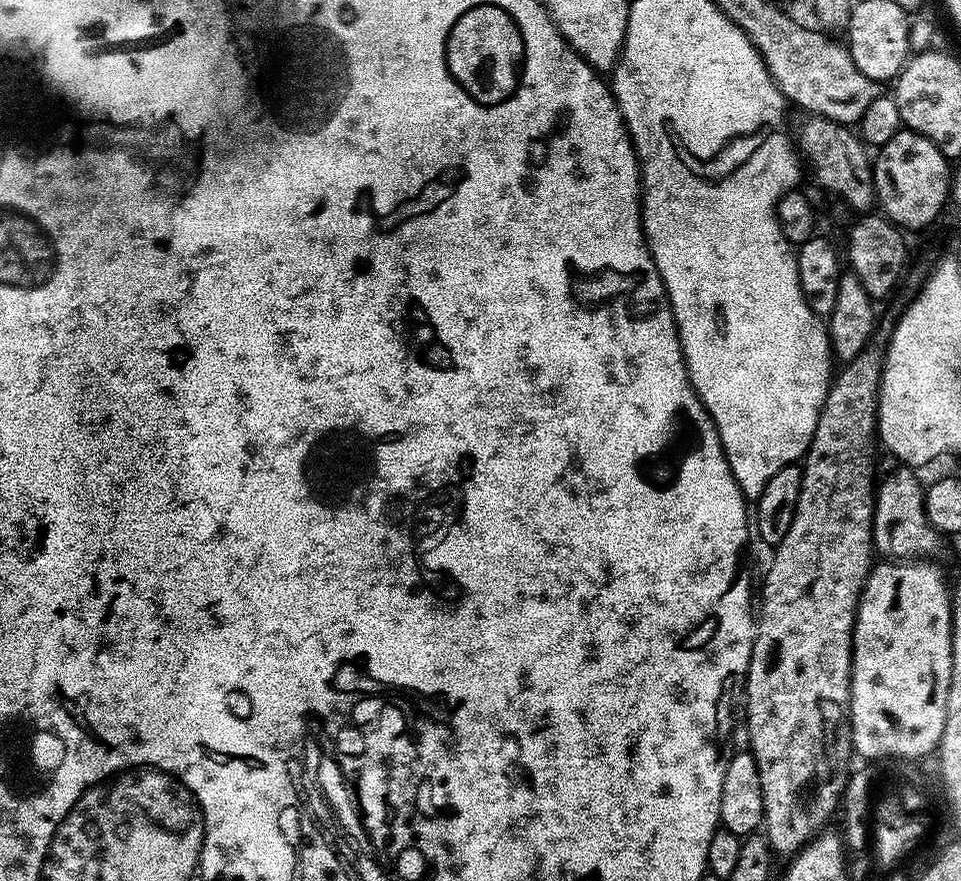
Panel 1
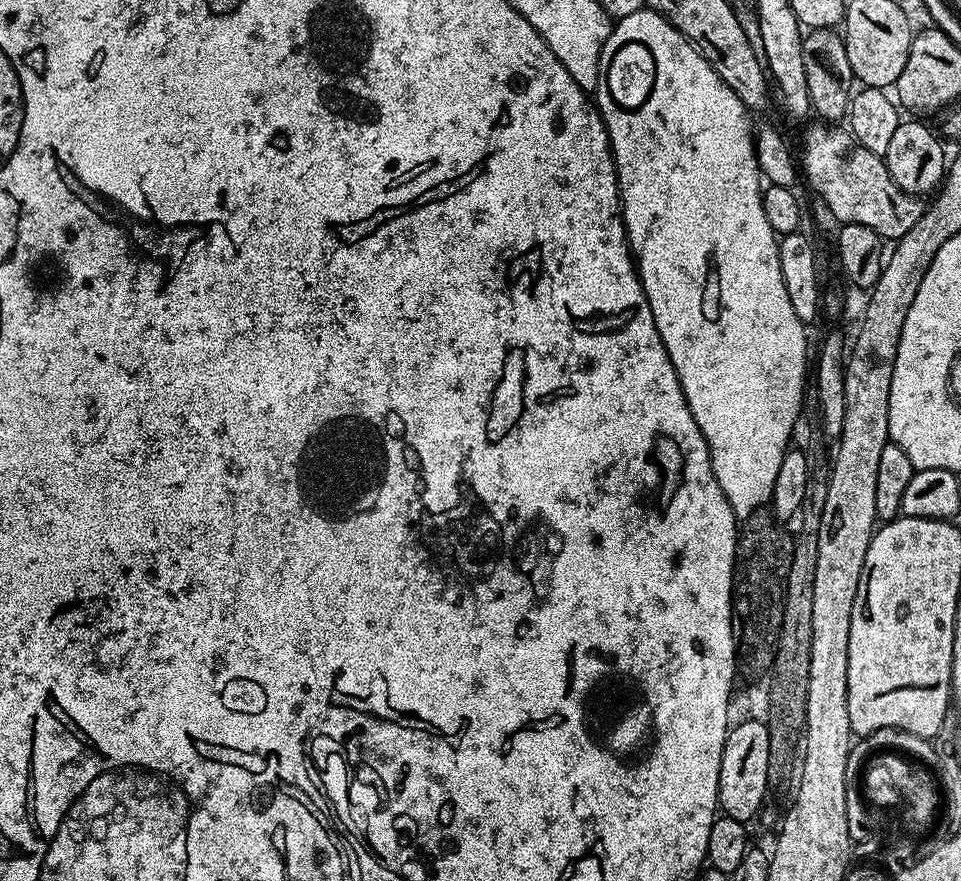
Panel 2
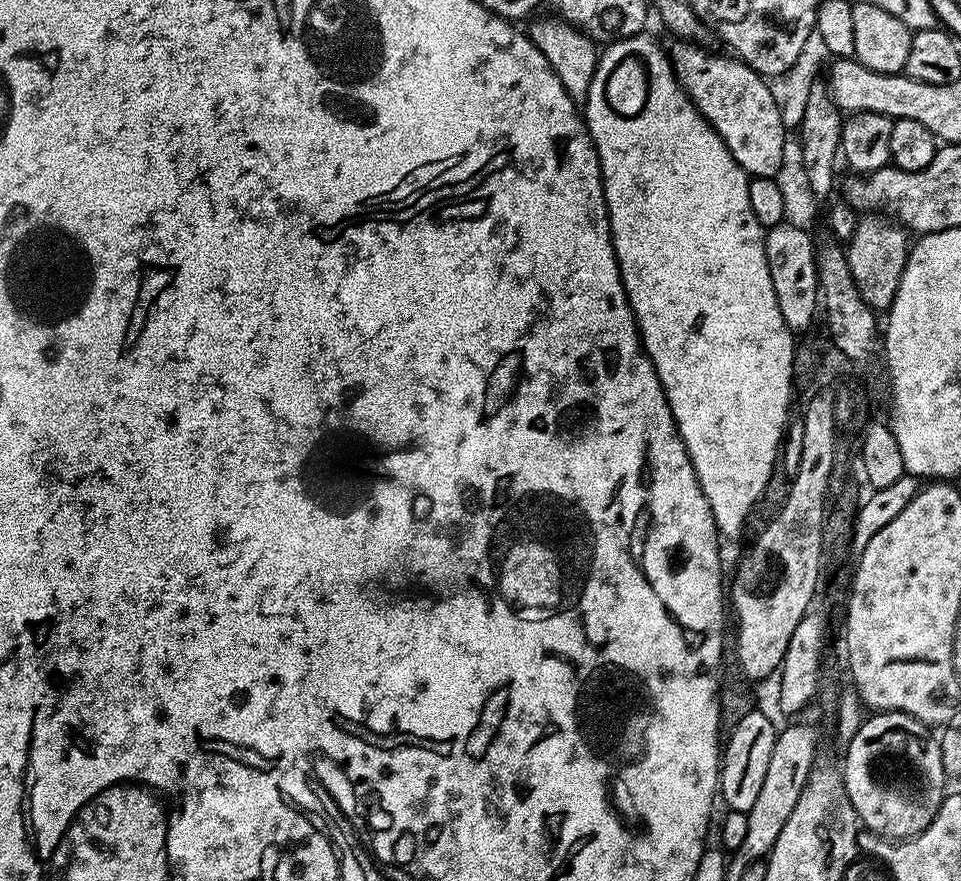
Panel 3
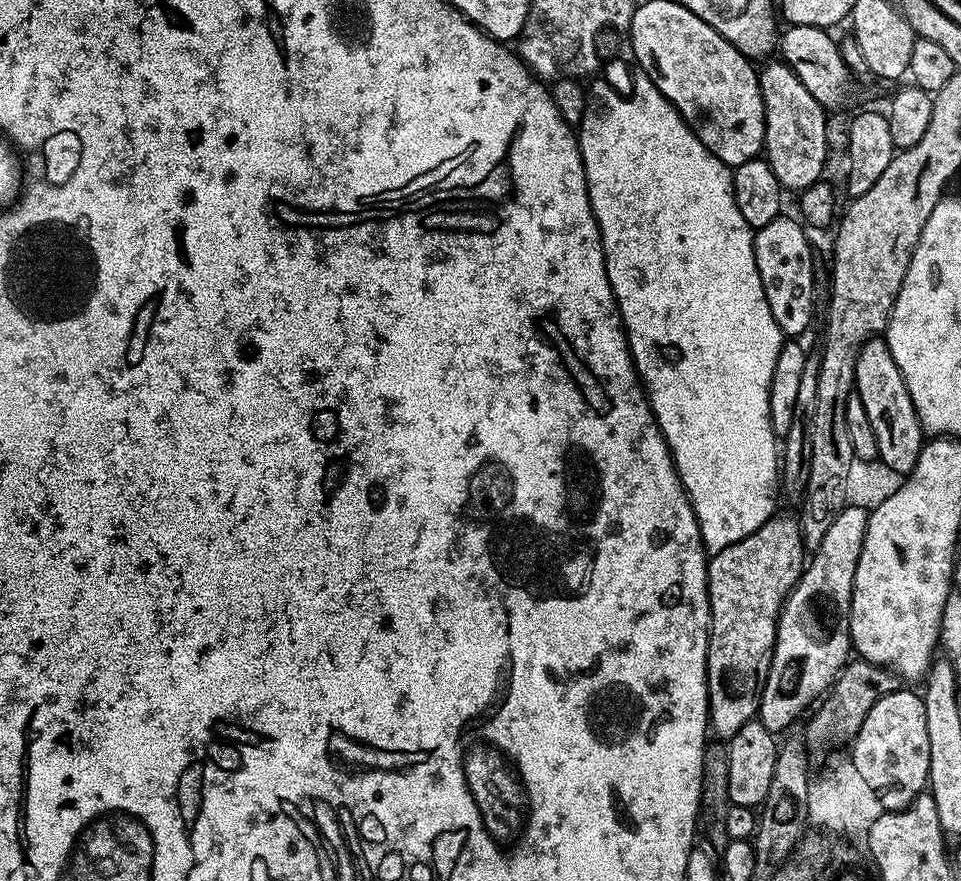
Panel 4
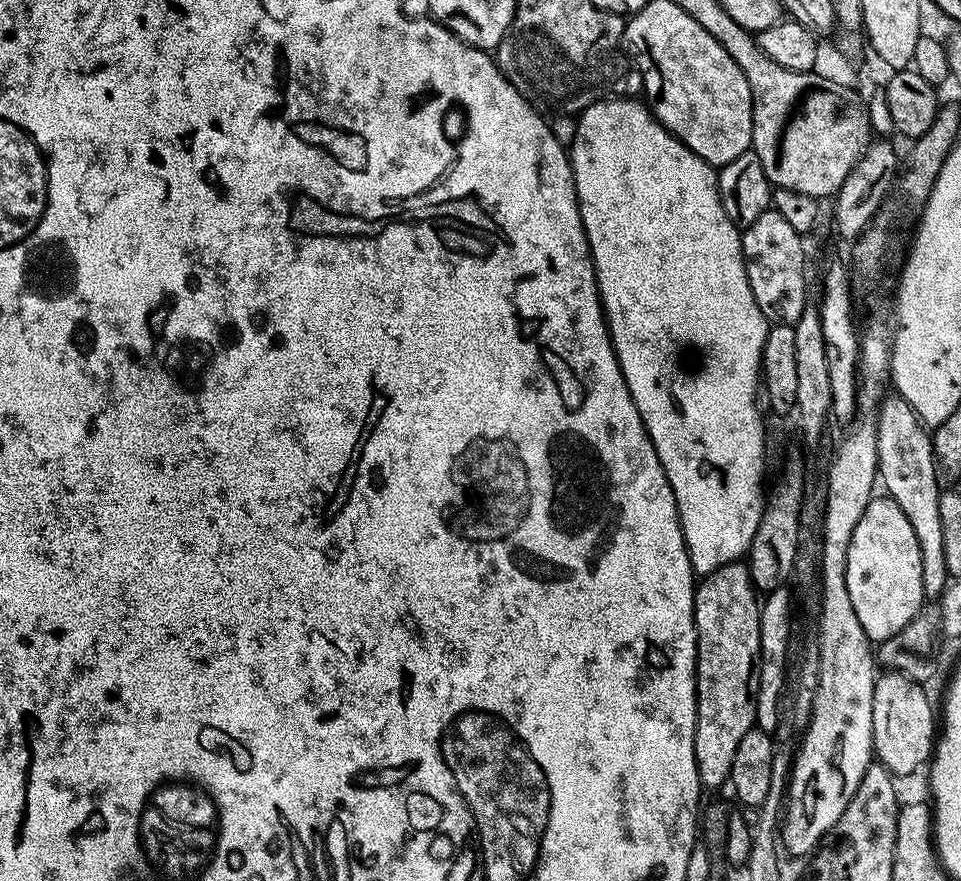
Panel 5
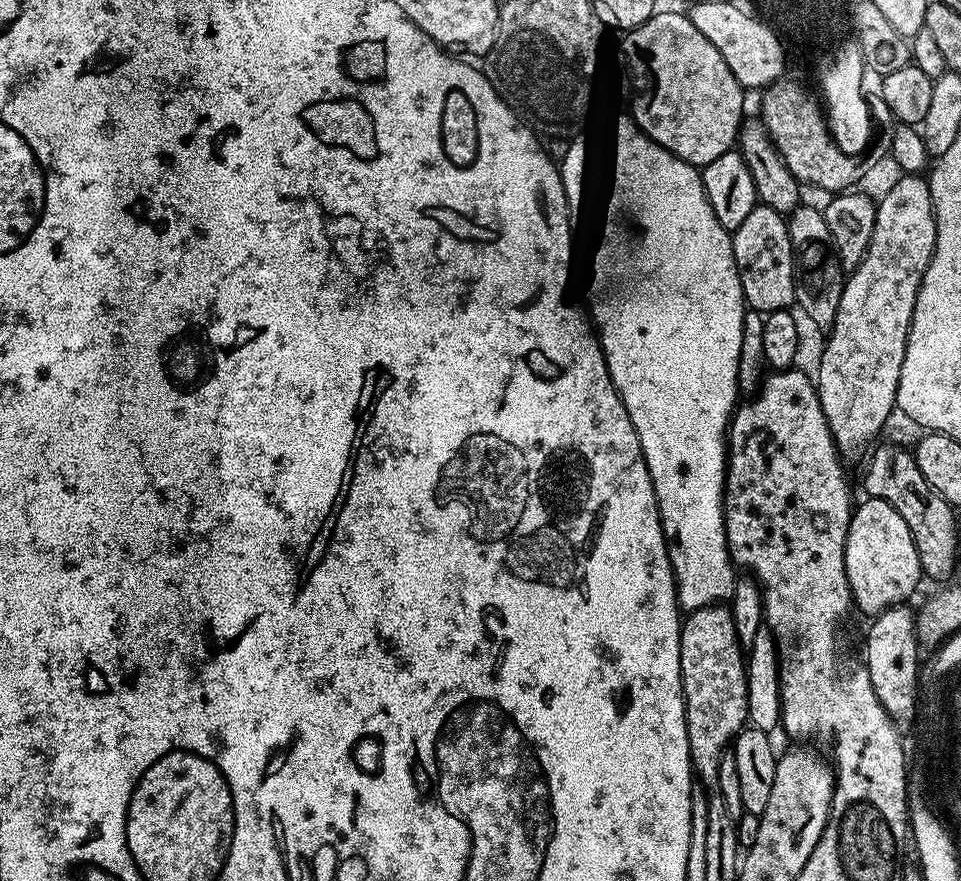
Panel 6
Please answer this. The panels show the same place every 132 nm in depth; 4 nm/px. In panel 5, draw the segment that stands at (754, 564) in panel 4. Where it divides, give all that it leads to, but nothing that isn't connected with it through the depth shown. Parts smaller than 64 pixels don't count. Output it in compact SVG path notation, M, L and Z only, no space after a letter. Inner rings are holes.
M747 563L727 564L703 577L696 585L694 622L696 623L696 729L694 758L701 785L720 788L729 783L738 742L756 724L756 695L760 685L760 605Z

